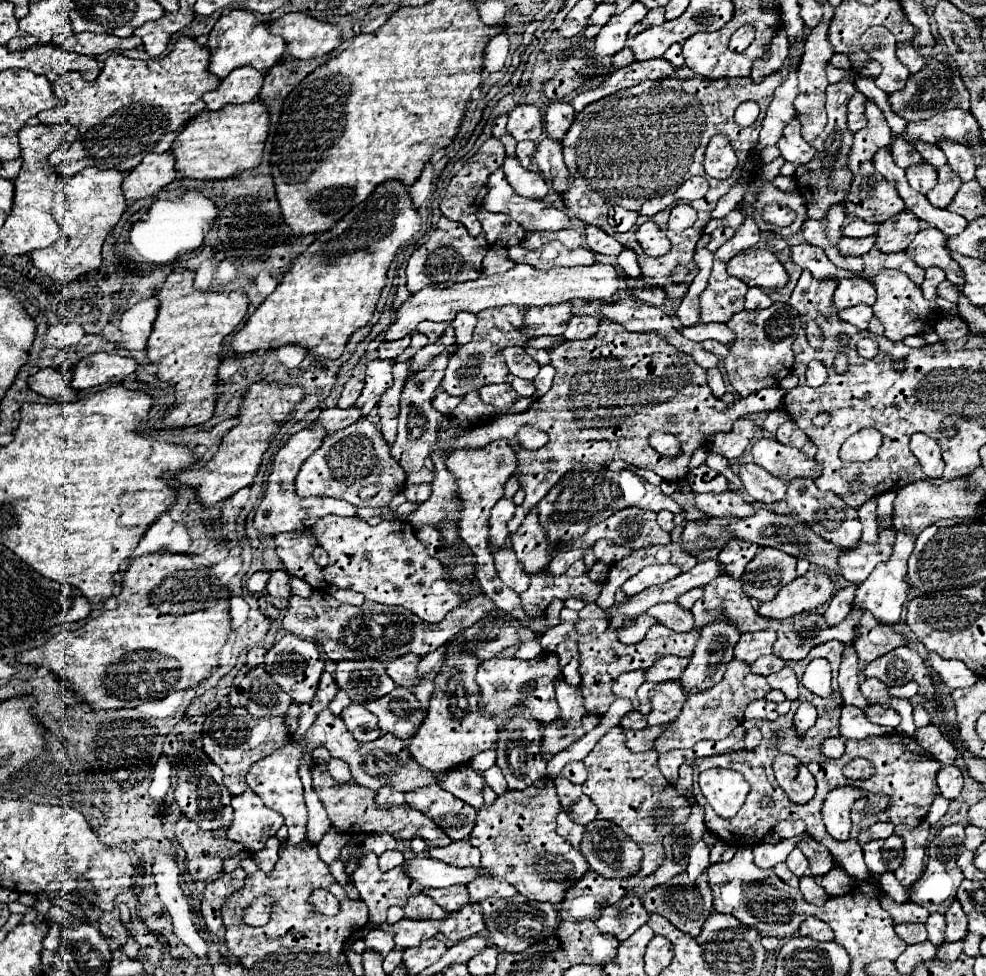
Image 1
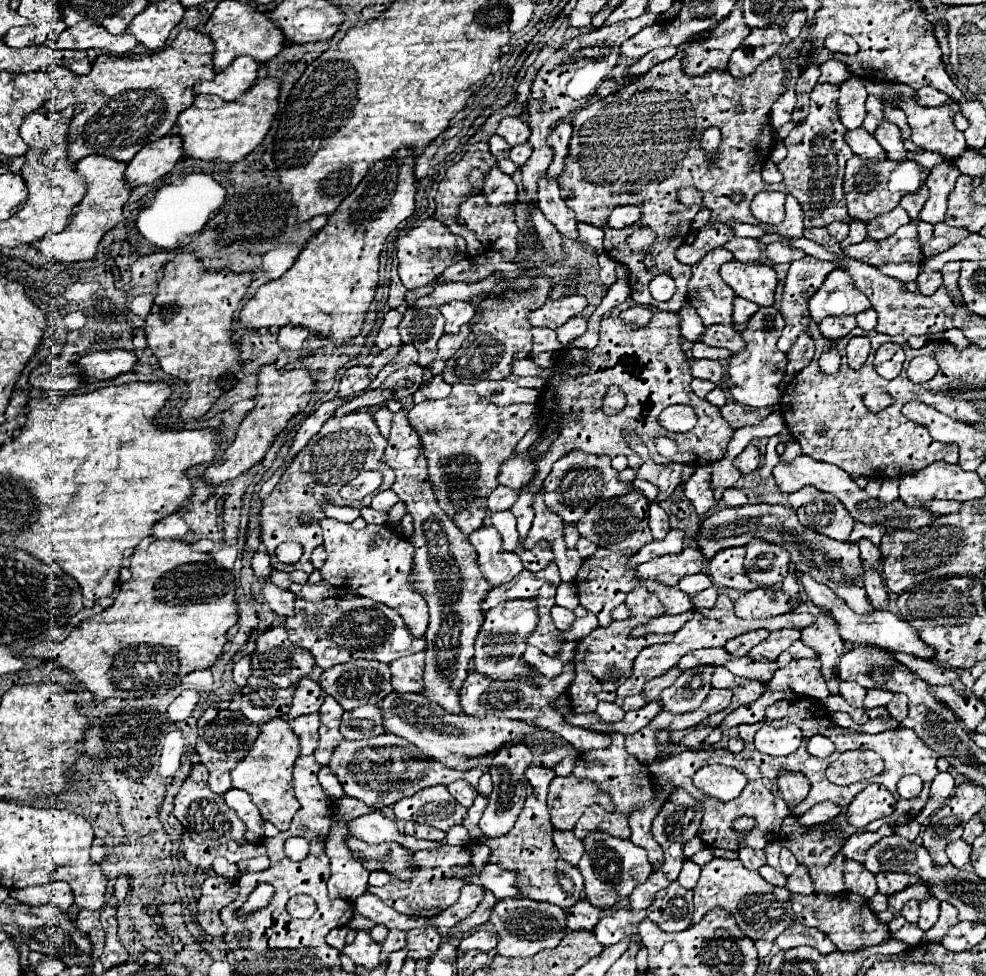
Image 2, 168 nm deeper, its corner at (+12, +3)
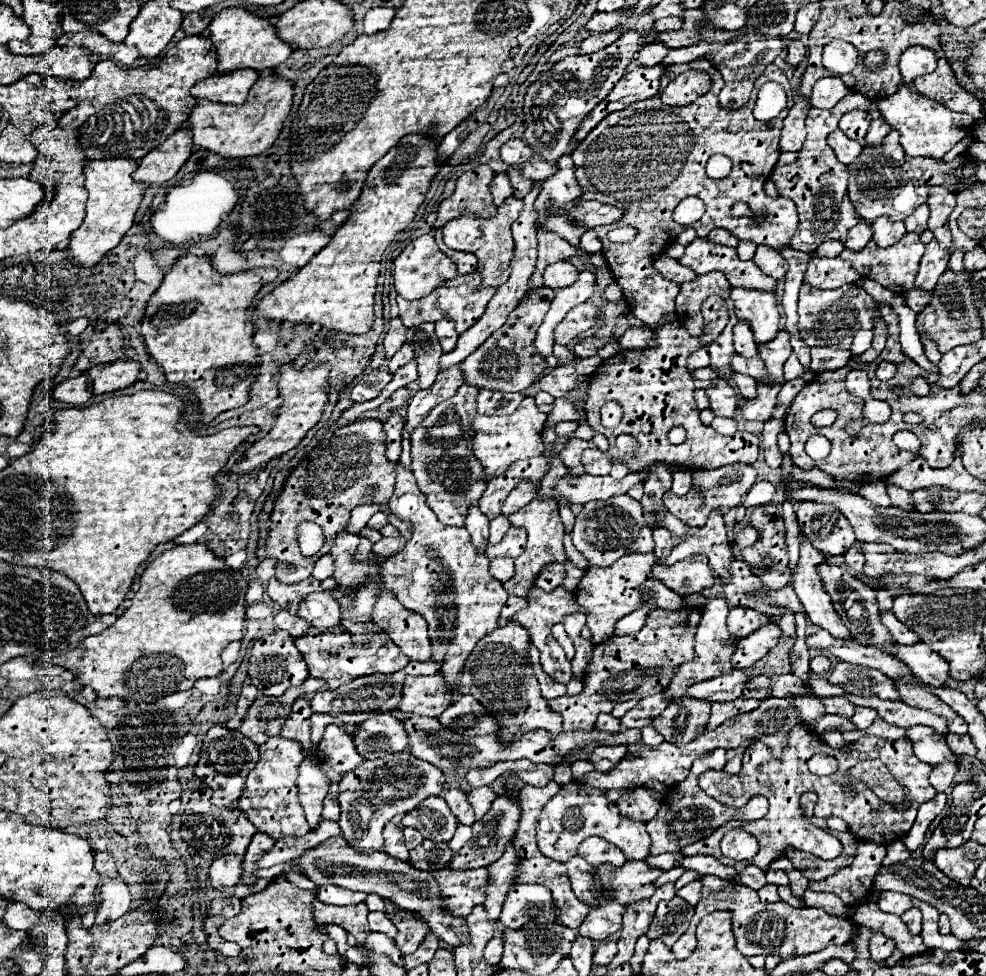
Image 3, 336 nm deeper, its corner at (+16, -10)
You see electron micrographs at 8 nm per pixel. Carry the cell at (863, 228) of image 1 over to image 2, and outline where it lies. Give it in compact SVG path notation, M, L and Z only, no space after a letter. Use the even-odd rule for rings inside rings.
M832 222L832 224L828 226L828 232L830 232L838 242L842 242L842 240L848 236L848 222Z

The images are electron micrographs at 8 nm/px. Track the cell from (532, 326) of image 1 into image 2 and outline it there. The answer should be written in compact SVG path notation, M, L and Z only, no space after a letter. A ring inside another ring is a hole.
M564 296L564 298L558 298L558 300L546 300L546 304L542 308L532 310L528 314L528 320L530 320L532 326L556 330L568 318L578 316L584 310L586 304L588 302L586 302L584 296Z

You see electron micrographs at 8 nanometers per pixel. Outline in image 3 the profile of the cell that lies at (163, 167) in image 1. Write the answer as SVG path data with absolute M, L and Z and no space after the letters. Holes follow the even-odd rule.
M184 121L184 125L176 133L172 133L172 137L168 137L162 145L152 149L140 161L140 167L134 171L132 177L146 185L154 183L160 185L172 179L178 173L178 169L188 161L190 155L192 155L192 133L188 133L188 121Z

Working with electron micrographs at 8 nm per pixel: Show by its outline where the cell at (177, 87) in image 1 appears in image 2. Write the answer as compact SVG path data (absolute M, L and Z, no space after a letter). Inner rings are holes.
M184 28L170 46L154 54L102 54L94 60L92 72L86 76L78 76L62 66L54 66L48 74L50 78L60 78L62 86L58 96L50 100L46 108L56 110L58 104L84 104L84 110L70 122L68 162L78 162L88 154L130 162L142 146L170 134L178 114L194 102L192 86L198 80L214 78L212 52L214 46L206 34Z

